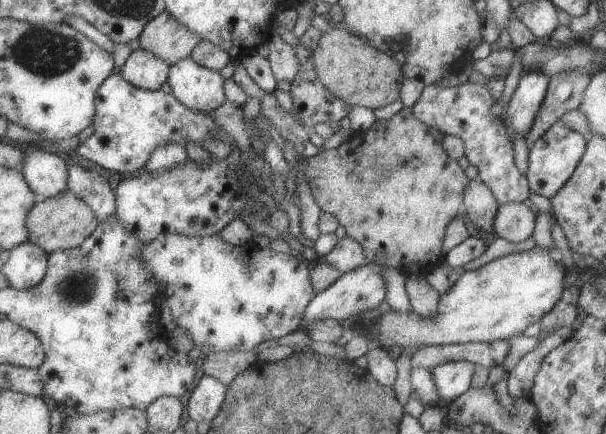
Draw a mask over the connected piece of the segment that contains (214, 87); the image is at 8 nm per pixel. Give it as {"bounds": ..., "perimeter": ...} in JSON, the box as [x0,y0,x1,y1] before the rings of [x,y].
{"bounds":[160,57,227,114],"perimeter":[[[190,57],[170,66],[168,81],[160,87],[160,90],[174,95],[174,97],[177,97],[189,108],[208,114],[210,111],[214,111],[214,109],[218,109],[218,107],[222,107],[226,103],[227,91],[225,81],[219,71],[204,67]]]}

